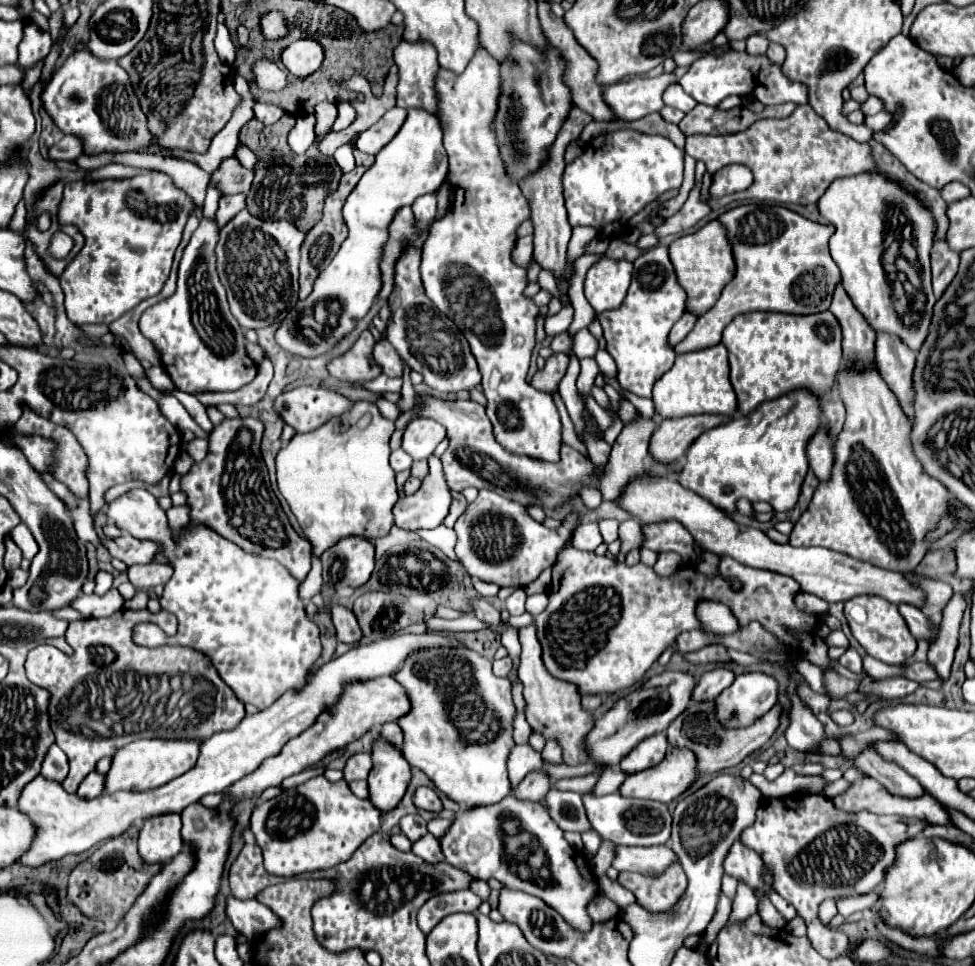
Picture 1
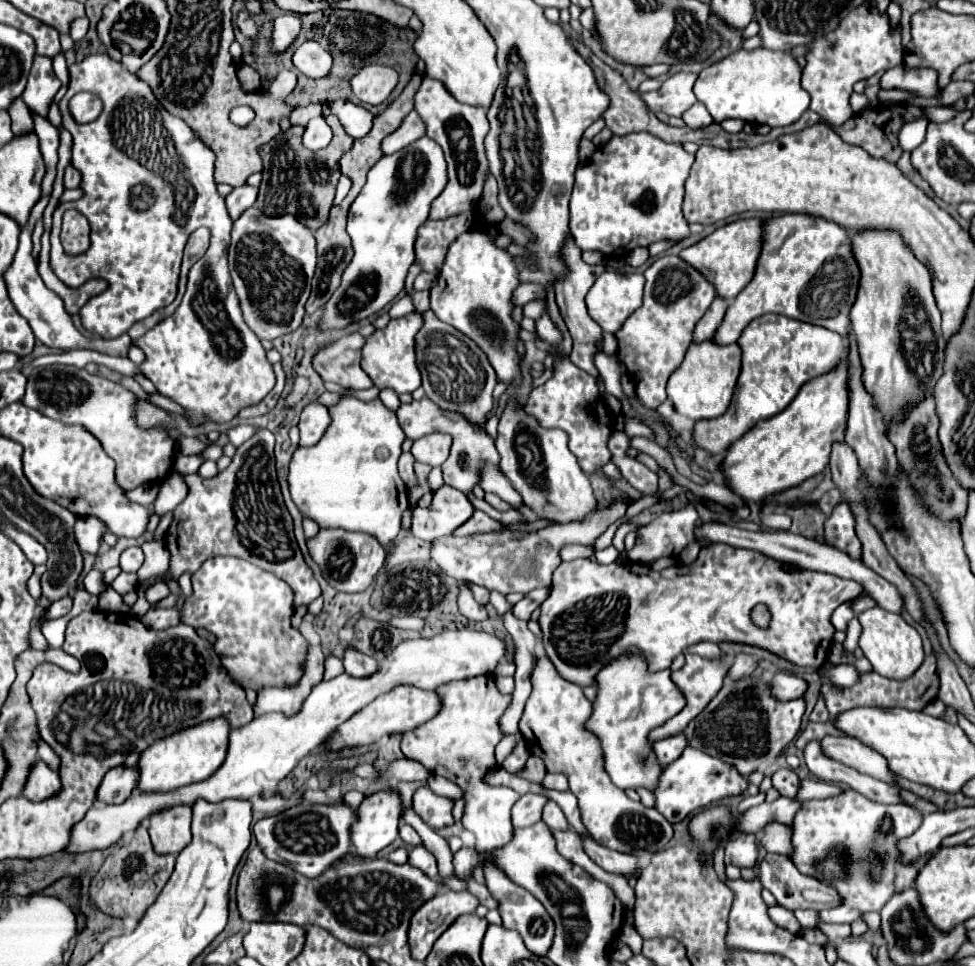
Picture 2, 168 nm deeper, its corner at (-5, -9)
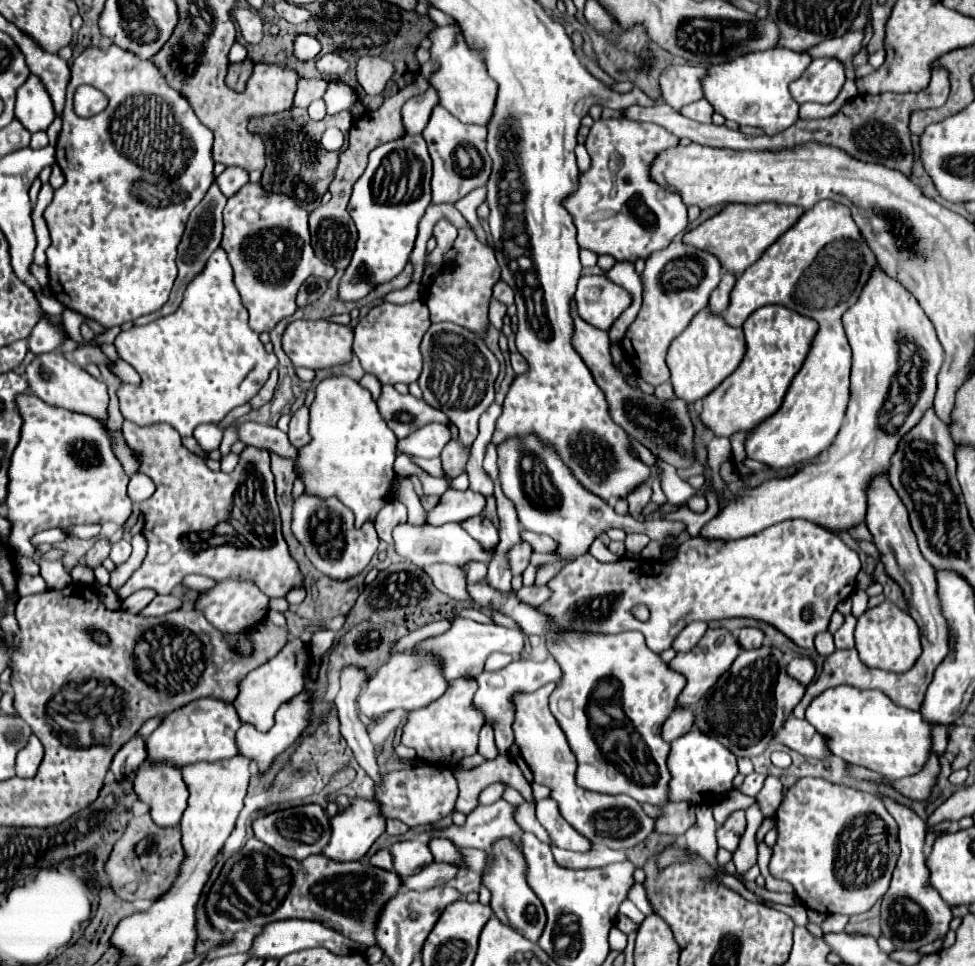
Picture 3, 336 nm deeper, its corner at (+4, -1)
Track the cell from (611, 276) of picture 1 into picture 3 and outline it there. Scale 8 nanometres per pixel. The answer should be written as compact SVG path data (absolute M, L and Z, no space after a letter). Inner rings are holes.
M582 276L578 280L578 290L574 296L580 318L600 330L608 330L612 322L630 306L632 298L618 284L606 280L606 276L602 278Z

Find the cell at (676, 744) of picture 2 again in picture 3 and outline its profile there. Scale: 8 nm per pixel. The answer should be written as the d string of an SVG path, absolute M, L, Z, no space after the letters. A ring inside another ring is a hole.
M676 708L662 726L662 738L666 742L672 742L684 736L690 730L690 726L692 726L692 712L686 708Z

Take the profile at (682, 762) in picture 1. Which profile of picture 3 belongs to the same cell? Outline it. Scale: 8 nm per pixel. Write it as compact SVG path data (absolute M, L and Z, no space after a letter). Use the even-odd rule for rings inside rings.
M696 730L672 742L668 770L672 774L668 782L668 802L690 802L690 804L714 804L722 794L734 788L732 780L738 774L736 756L732 756L732 752L728 752L720 742Z

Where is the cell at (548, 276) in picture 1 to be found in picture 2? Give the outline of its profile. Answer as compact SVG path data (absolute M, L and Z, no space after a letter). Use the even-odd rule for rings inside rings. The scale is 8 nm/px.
M536 300L523 306L523 314L525 317L537 319L541 316L541 314L543 314L544 309L544 300Z

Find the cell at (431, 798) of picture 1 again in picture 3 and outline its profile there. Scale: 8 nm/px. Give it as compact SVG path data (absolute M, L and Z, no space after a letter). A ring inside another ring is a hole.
M416 764L412 768L384 774L380 786L376 786L376 798L382 804L386 818L398 818L408 826L434 824L454 810L458 798L456 778L448 768L436 768L430 764Z

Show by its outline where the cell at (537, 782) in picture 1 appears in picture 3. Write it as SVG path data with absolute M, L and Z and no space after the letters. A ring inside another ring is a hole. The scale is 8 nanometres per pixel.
M498 800L490 806L478 806L474 808L464 826L452 824L446 830L440 832L428 832L428 836L444 836L452 840L456 846L472 846L472 848L490 848L498 838L502 836L520 836L522 828L514 820L516 806Z

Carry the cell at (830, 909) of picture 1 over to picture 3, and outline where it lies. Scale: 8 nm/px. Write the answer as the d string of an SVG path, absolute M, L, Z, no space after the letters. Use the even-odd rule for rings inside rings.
M800 778L776 810L776 830L778 840L770 860L770 874L790 882L804 906L822 914L852 916L870 910L888 890L892 870L900 856L898 824L882 800L872 794L822 778Z

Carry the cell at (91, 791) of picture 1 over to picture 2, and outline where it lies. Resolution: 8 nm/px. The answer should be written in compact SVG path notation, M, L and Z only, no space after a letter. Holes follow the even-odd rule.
M117 766L109 770L99 786L97 800L105 804L121 804L131 796L139 780L139 768L137 766Z

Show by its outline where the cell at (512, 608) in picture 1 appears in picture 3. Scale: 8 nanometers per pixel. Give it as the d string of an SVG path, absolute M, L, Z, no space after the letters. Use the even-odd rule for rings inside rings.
M530 586L530 588L522 588L516 592L518 600L528 604L528 606L540 606L544 600L548 600L548 588L546 586Z

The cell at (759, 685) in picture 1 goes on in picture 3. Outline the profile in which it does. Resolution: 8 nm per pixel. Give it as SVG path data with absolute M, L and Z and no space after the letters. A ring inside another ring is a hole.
M794 658L788 666L786 666L786 672L790 678L796 678L800 684L808 686L816 674L816 668L812 664L812 660L808 658Z

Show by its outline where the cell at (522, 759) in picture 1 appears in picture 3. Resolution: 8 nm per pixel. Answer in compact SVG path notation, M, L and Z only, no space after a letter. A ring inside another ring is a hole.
M548 656L544 662L534 662L528 658L516 658L508 666L504 666L498 672L482 672L476 682L478 682L478 692L474 696L476 708L486 712L486 722L494 726L496 732L496 748L498 754L508 754L510 746L514 744L514 733L512 730L512 720L514 720L514 708L512 708L512 694L514 692L532 692L542 688L548 682L558 682L562 678L562 670L556 664L552 656Z

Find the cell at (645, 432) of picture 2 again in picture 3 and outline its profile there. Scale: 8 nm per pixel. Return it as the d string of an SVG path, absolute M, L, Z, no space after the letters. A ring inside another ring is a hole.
M662 458L656 460L656 464L662 468L662 476L660 476L660 484L662 484L662 490L668 498L670 504L676 504L676 506L682 506L688 502L690 496L694 496L694 488L688 484L688 482L682 482L682 478L678 478L676 470L666 464Z

